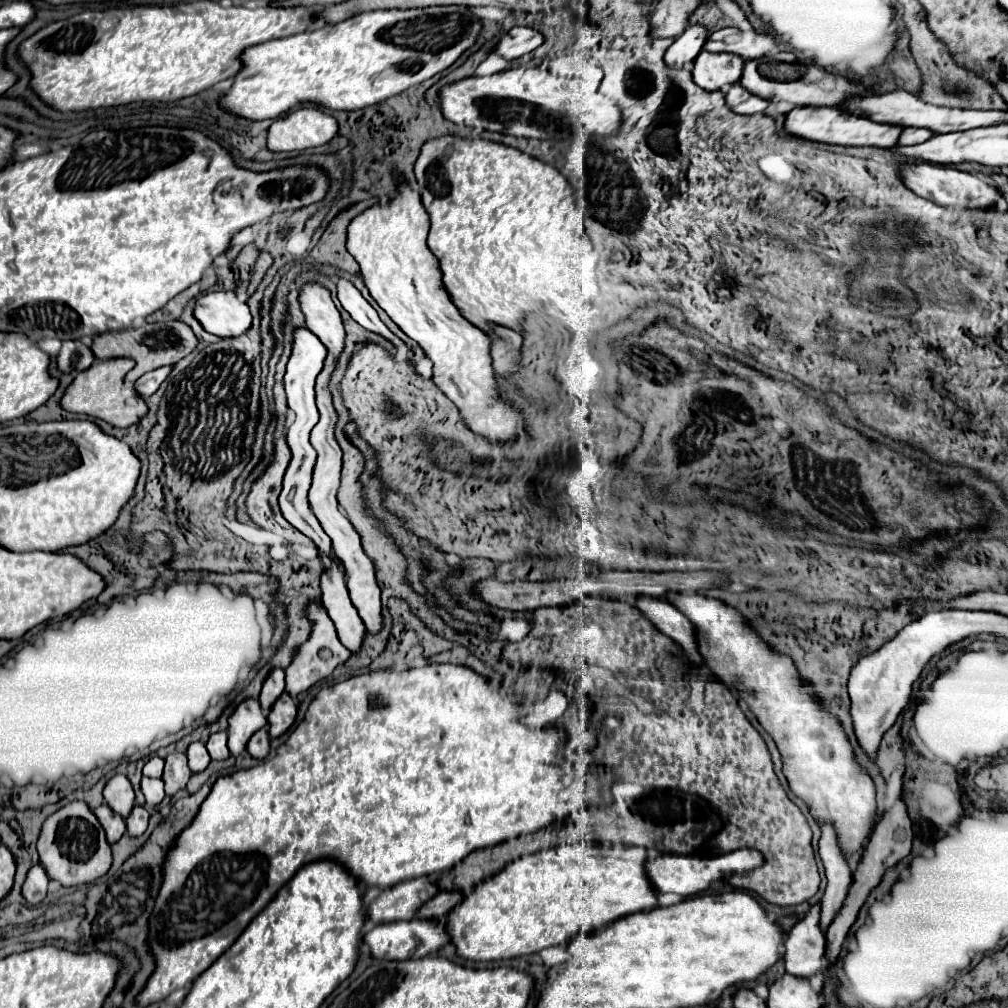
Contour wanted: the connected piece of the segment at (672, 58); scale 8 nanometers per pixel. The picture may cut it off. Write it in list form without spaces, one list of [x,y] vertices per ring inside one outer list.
[[[689,26],[679,38],[675,38],[675,42],[665,52],[665,64],[669,68],[681,70],[683,64],[693,62],[697,58],[705,38],[707,38],[707,30],[703,26]]]

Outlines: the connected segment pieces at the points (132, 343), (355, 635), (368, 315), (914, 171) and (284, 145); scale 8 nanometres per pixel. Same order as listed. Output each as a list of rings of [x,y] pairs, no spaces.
[[[173,320],[173,322],[153,322],[153,324],[143,324],[139,328],[131,328],[125,332],[105,332],[99,334],[99,338],[93,340],[91,350],[95,354],[95,358],[117,358],[117,356],[129,356],[135,358],[135,368],[127,374],[127,382],[133,384],[139,376],[143,376],[149,370],[167,366],[167,364],[175,364],[181,358],[185,358],[187,354],[191,354],[197,346],[197,336],[193,334],[193,330],[181,322],[181,320]]]
[[[341,564],[329,566],[327,572],[321,576],[321,590],[323,590],[323,606],[337,628],[339,640],[351,650],[359,652],[365,640],[365,624],[361,622],[345,586],[345,570]]]
[[[339,280],[337,282],[337,298],[341,302],[341,306],[351,314],[351,318],[363,326],[365,330],[383,336],[387,342],[391,342],[395,348],[401,348],[403,342],[381,322],[379,314],[375,312],[375,308],[361,296],[361,292],[349,282],[349,280]]]
[[[923,162],[915,166],[899,166],[899,170],[901,170],[901,176],[905,178],[905,186],[909,186],[917,196],[937,206],[945,206],[945,208],[953,206],[961,210],[989,210],[995,204],[999,204],[999,200],[1003,200],[1003,194],[993,184],[955,168],[943,168],[943,166]]]
[[[295,108],[271,124],[269,136],[267,136],[267,148],[273,152],[289,152],[289,150],[321,146],[321,144],[327,144],[337,134],[337,130],[339,130],[339,124],[331,114],[325,114],[317,108]]]

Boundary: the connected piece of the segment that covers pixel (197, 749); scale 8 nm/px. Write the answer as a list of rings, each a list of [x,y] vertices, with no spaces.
[[[193,742],[187,748],[187,758],[189,758],[191,772],[203,772],[209,766],[209,762],[211,762],[211,758],[209,758],[207,748],[205,748],[203,742]]]

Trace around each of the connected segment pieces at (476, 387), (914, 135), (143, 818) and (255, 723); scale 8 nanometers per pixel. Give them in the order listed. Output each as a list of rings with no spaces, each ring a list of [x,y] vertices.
[[[401,184],[397,198],[393,198],[387,208],[373,206],[363,214],[359,214],[357,218],[353,218],[353,222],[349,224],[347,250],[361,266],[363,282],[369,288],[369,294],[375,298],[375,302],[411,340],[415,340],[421,346],[425,356],[433,362],[433,382],[459,408],[467,428],[489,442],[515,444],[525,432],[525,414],[521,408],[517,408],[503,396],[501,386],[495,382],[491,368],[491,344],[493,344],[491,336],[473,326],[447,294],[441,280],[439,262],[427,246],[427,232],[429,232],[429,216],[421,204],[421,196],[413,192],[409,184]]]
[[[903,128],[897,144],[899,146],[911,146],[911,144],[921,144],[933,136],[931,130],[927,128]]]
[[[135,806],[133,812],[131,812],[129,818],[127,818],[127,834],[133,836],[133,838],[141,836],[141,834],[147,830],[147,822],[149,822],[147,810],[141,808],[141,806]]]
[[[259,700],[241,702],[229,718],[229,752],[239,756],[245,752],[249,738],[267,724],[267,718],[261,712]]]

